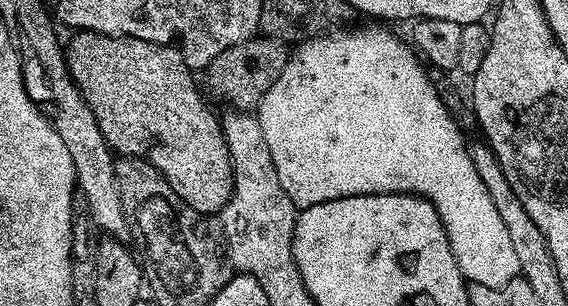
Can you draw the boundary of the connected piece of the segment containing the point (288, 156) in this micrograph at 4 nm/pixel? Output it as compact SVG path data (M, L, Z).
M369 22L366 28L357 28L358 26L349 26L344 30L332 30L322 35L313 36L298 43L296 47L290 51L287 66L283 66L283 74L279 74L279 78L275 78L275 82L271 86L271 90L267 90L267 94L263 94L261 103L255 109L255 115L261 129L263 130L263 138L267 138L267 150L271 150L271 162L275 162L275 174L279 174L279 186L283 186L283 190L287 194L287 198L291 198L291 202L298 209L310 208L319 202L331 202L335 198L347 198L348 196L362 196L363 194L387 194L388 192L411 192L415 196L421 196L425 200L429 200L435 206L435 210L441 215L443 226L447 230L447 242L451 242L451 254L455 254L455 258L459 262L459 270L465 275L469 284L492 284L494 286L506 281L518 279L521 267L519 266L519 257L515 254L514 246L511 242L511 234L507 234L507 225L503 222L503 218L499 218L499 210L495 210L495 202L491 202L491 194L487 194L487 186L483 186L483 178L479 178L479 170L473 161L473 154L470 145L465 145L465 136L461 133L459 125L453 121L453 116L449 113L450 105L442 100L441 95L436 92L435 86L429 80L429 73L426 65L423 63L422 57L408 43L405 44L392 32L392 27L382 26L377 22Z

